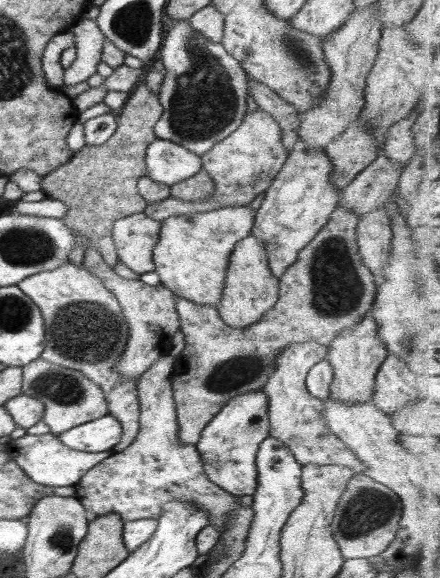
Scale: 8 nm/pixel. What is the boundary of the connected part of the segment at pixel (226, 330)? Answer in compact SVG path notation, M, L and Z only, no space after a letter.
M339 202L328 222L300 251L296 262L290 265L286 273L279 278L279 297L276 304L258 322L246 328L228 326L221 319L216 306L196 304L173 294L181 324L180 331L185 338L185 347L177 357L172 379L179 441L187 445L195 445L200 440L206 424L233 396L263 388L267 378L274 372L276 357L285 346L313 340L329 348L342 330L354 326L371 312L378 283L364 265L359 253L358 221L355 212L348 210Z

